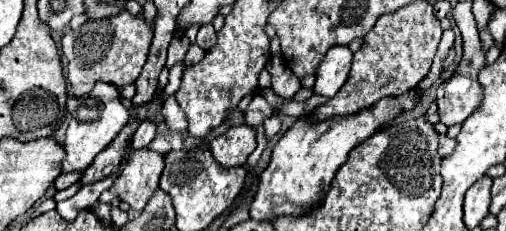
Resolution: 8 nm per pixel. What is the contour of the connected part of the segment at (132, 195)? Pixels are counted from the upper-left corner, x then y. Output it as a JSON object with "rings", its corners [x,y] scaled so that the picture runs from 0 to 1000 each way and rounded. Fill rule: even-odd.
{"rings":[[[292,636],[261,645],[253,714],[225,784],[225,801],[198,844],[196,870],[221,879],[225,853],[233,853],[257,879],[261,905],[281,913],[289,870],[300,853],[300,827],[308,827],[312,810],[320,732],[324,732],[320,662],[308,662]]]}

